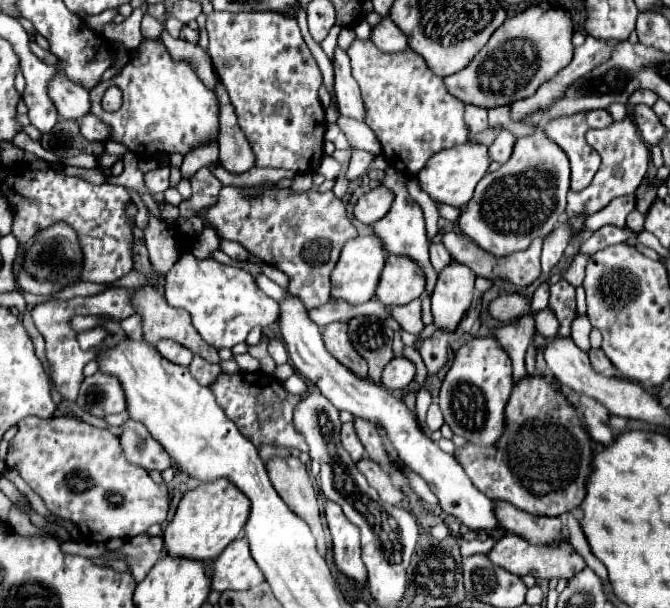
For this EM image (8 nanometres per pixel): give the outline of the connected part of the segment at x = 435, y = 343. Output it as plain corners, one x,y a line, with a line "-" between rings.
436,331
424,341
418,350
427,368
428,374
437,374
448,361
450,334

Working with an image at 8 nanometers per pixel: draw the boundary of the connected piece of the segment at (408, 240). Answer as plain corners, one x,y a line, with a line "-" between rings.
387,167
383,185
389,187
395,193
395,201
393,201
393,207
389,209
389,213
383,219
379,219
377,223
373,223
373,233
377,237
381,237
387,253
401,253
401,255
415,257
415,261
419,261
423,265
423,269
427,269
427,289
425,291
427,291
427,295
431,295
435,281
437,281
437,273
433,271
433,267
429,263
429,245
431,243
429,243
429,237
427,237
427,231
425,231
423,211
421,211
417,202
410,197
406,188
406,177
403,177
401,173
395,173

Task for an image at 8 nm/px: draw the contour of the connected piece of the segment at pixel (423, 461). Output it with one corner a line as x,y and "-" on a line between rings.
289,295
289,299
285,303
281,303
279,315
281,315
279,327
283,333
283,341
287,345
291,363
299,375
313,381
317,385
317,389
337,409
343,409
343,411
349,411
363,419
369,419
371,423
383,425
393,447
399,451
399,457
427,481
427,485
437,495
439,505
445,513
461,519
461,523
473,531
493,531
493,529
501,527
497,521
497,515
495,515
493,501
489,497
485,497
479,489
475,489
475,485
471,483
471,479
467,477
467,473
463,471
463,467
459,465
459,461
453,455
443,453
437,447
437,443
433,443
431,437
419,429
417,417
403,405
403,401
397,399
393,393
389,393
385,387
373,383
371,379
363,379
363,377
351,373
351,369
345,369
343,365
339,365
339,361
335,361
335,357
331,357
331,353
327,353
319,327
307,317
307,309
303,307
303,303
297,297

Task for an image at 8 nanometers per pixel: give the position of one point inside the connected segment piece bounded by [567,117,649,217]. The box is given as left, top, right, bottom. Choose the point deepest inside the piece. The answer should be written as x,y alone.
624,157

